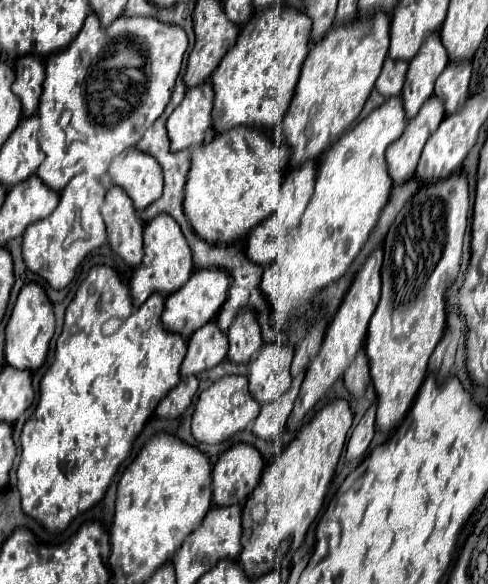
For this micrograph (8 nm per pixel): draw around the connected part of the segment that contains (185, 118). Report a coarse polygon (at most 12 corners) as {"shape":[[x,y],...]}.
{"shape":[[213,87],[187,89],[171,113],[171,151],[201,145],[211,127]]}

